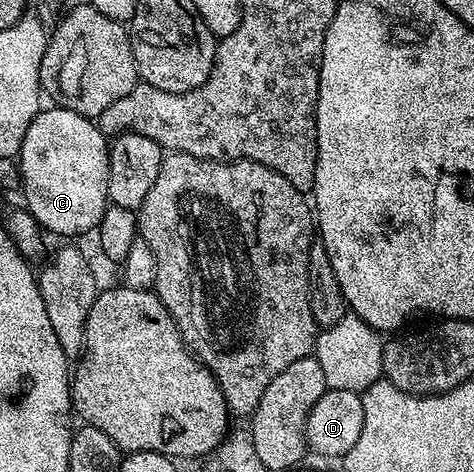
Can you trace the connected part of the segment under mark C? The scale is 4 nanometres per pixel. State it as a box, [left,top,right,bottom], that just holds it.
[19,106,110,235]

